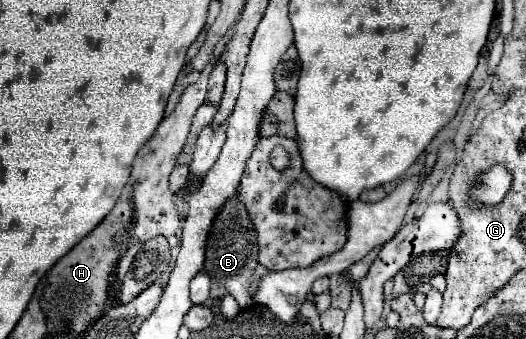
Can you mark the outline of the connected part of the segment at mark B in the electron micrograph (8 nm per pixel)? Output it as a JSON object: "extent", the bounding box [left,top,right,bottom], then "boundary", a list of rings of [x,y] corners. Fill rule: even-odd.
{"extent":[204,197,258,309],"boundary":[[[238,197],[230,199],[226,203],[226,207],[220,211],[220,215],[216,217],[214,225],[212,225],[204,271],[216,283],[220,283],[224,289],[228,289],[228,293],[240,303],[242,309],[252,305],[252,297],[248,293],[248,287],[250,287],[250,281],[252,281],[254,267],[258,265],[256,257],[258,257],[258,245],[256,245],[256,233],[254,233],[252,221],[250,221],[244,205],[240,203],[240,199]]]}

